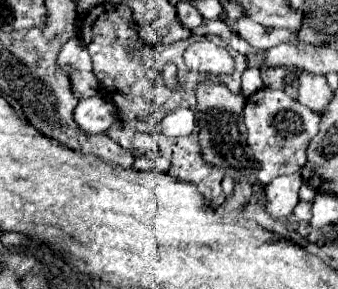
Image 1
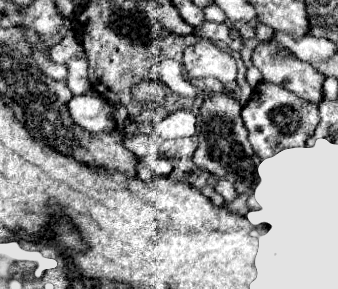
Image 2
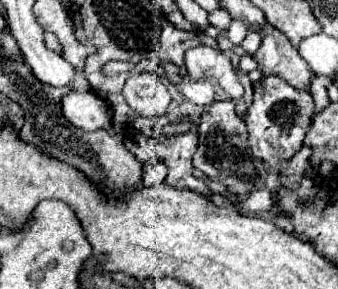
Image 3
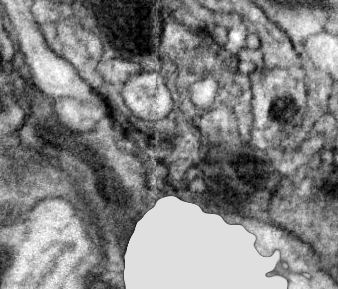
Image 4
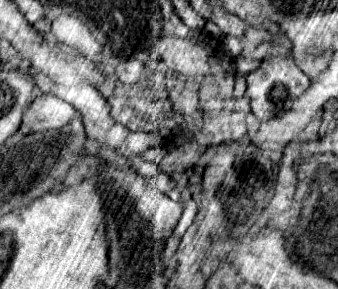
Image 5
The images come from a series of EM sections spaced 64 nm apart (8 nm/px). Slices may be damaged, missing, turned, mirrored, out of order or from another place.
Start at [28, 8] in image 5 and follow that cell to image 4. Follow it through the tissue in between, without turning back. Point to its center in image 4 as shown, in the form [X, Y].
[45, 12]

